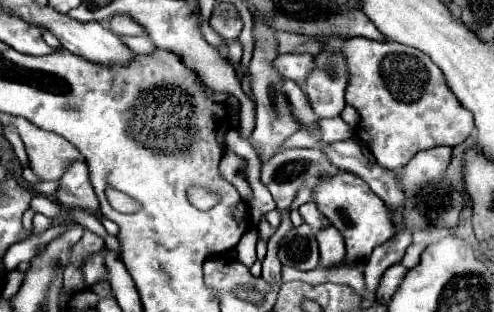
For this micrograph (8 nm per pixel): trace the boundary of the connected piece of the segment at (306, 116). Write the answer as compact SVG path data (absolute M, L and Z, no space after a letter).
M284 80L284 94L290 102L290 108L292 108L292 114L304 124L304 126L312 126L318 116L312 112L310 108L310 102L306 98L306 94L300 90L300 86L292 80Z

